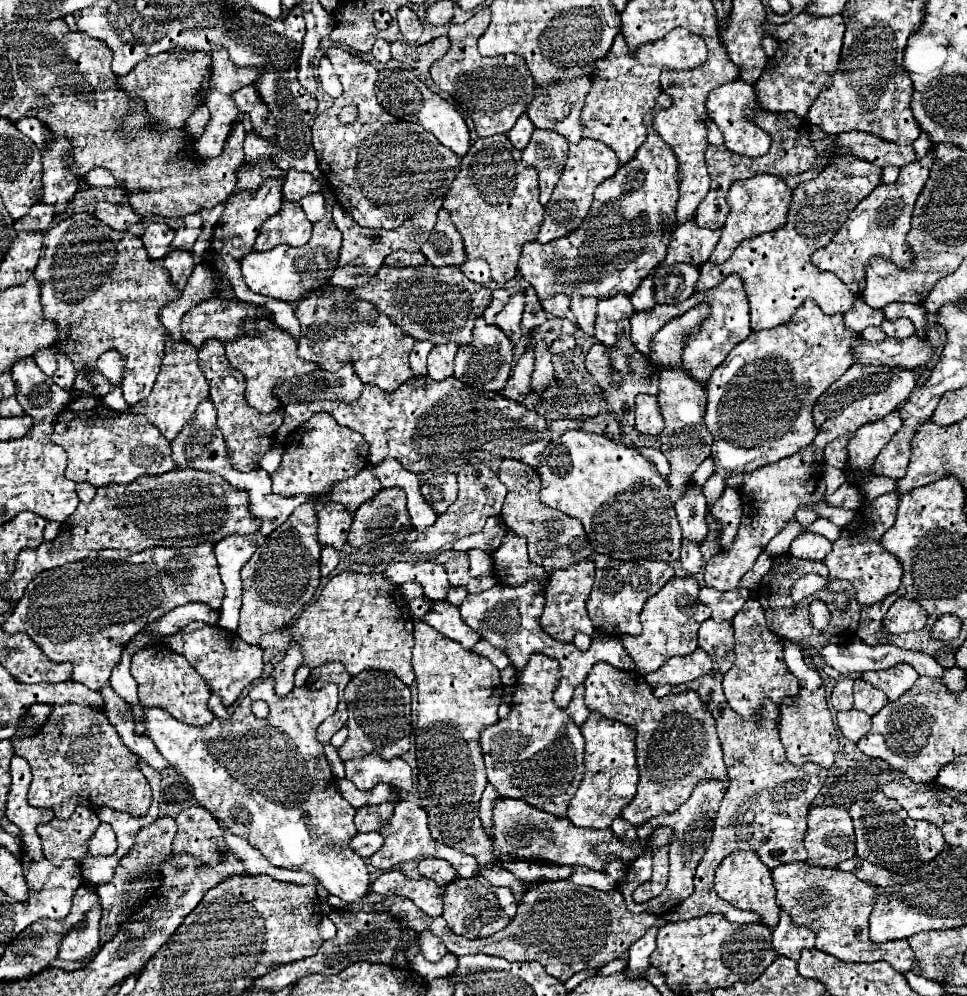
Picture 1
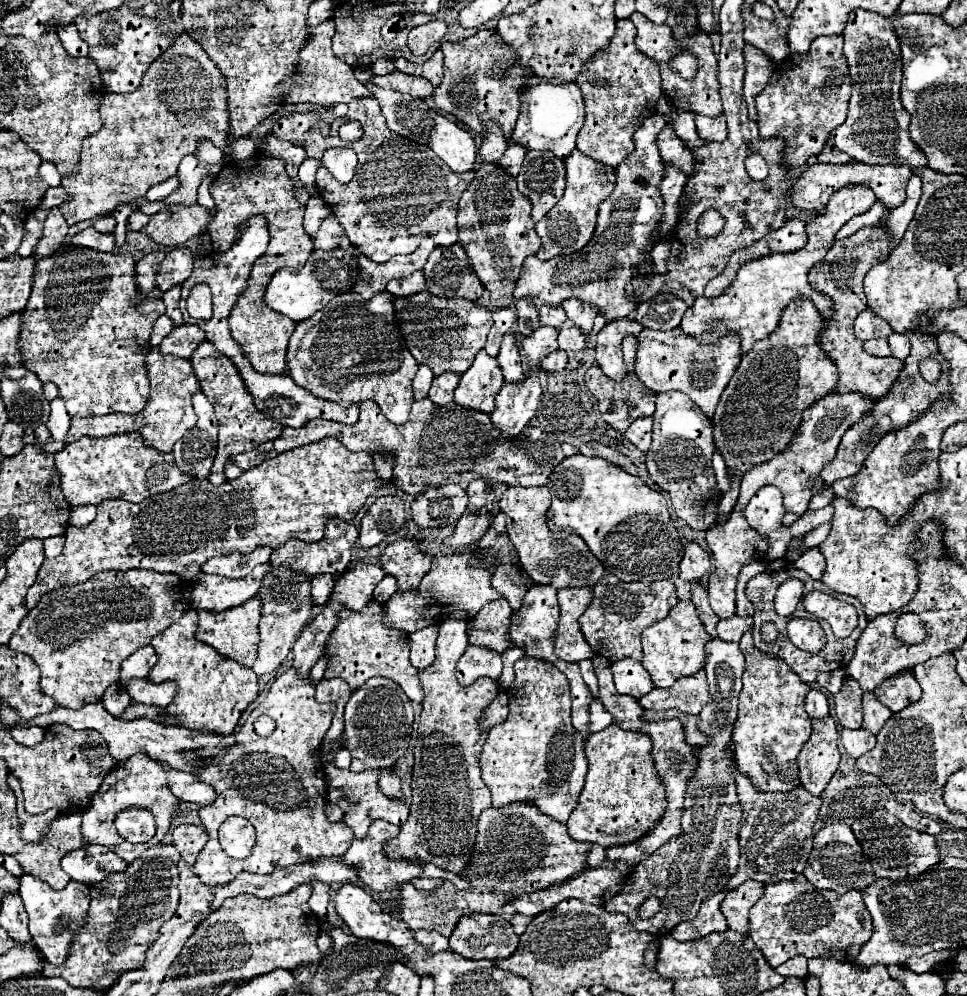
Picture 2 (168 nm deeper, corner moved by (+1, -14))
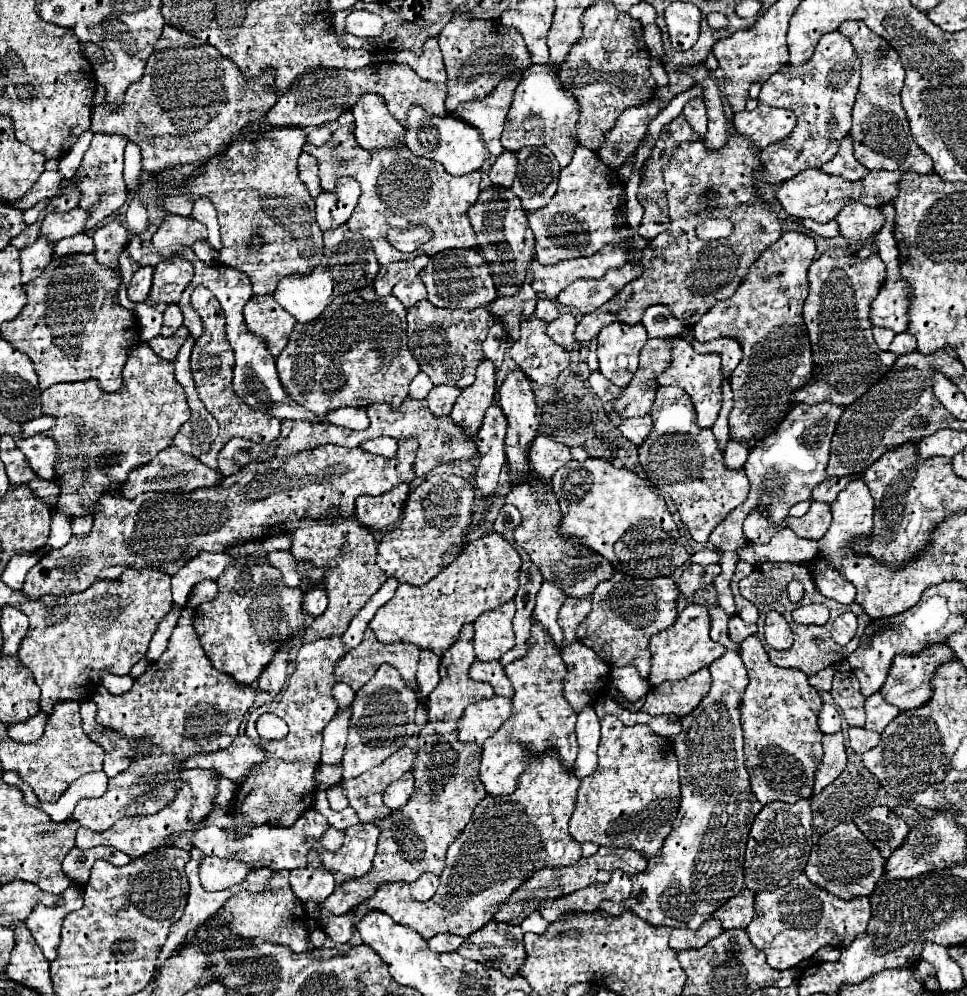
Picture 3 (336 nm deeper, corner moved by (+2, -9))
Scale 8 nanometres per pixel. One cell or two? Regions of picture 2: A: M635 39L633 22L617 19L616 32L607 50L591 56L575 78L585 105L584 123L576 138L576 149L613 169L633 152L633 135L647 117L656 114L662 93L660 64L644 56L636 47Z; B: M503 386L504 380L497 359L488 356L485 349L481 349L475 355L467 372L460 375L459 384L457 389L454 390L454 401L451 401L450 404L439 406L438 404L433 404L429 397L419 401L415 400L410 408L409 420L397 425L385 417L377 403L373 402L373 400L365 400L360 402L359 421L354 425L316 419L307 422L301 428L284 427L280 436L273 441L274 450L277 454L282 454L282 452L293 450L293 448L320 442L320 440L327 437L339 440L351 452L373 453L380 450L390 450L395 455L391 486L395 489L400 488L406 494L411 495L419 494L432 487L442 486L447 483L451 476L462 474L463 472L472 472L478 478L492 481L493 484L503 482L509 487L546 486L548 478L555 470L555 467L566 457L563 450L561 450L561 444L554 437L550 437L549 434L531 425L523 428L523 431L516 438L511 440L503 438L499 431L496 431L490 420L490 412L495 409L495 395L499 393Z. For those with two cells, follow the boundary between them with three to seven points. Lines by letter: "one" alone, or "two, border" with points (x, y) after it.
A: one
B: two, border (454, 401), (462, 407), (489, 414)

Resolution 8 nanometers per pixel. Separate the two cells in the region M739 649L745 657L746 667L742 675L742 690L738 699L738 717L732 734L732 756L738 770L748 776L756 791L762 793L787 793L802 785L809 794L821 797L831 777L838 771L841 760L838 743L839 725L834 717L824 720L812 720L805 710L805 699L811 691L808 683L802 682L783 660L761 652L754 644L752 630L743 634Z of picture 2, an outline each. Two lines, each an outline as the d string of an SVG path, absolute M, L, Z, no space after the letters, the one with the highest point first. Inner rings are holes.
M752 630L743 634L739 649L745 657L746 667L742 675L742 690L738 699L738 717L732 734L732 756L738 770L748 776L756 791L762 793L787 793L801 785L799 777L799 754L812 733L812 719L805 710L805 699L811 691L808 683L802 682L783 660L761 652L754 644Z
M834 717L812 720L812 733L799 757L799 777L802 788L815 797L821 797L831 777L838 771L841 760L838 743L839 725Z

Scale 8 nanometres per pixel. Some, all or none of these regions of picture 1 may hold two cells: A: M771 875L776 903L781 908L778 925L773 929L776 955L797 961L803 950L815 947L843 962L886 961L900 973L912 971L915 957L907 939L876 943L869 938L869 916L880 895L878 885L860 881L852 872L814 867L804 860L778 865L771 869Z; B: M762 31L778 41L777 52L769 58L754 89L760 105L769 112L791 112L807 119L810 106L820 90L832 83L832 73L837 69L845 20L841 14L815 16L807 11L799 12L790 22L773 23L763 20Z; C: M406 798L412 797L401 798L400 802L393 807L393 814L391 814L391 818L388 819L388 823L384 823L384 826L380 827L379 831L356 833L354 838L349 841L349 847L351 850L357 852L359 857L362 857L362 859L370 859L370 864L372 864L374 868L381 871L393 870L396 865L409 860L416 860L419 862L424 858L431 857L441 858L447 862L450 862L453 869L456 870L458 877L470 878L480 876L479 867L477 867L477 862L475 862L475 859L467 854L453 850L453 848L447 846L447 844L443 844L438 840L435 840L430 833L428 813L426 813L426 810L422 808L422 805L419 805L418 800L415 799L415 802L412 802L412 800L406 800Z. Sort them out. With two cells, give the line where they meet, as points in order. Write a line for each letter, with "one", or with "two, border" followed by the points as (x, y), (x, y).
A: two, border (781, 911), (783, 910), (797, 924), (803, 925), (815, 934), (815, 946)
B: one
C: two, border (379, 830), (383, 837), (383, 843), (368, 858)

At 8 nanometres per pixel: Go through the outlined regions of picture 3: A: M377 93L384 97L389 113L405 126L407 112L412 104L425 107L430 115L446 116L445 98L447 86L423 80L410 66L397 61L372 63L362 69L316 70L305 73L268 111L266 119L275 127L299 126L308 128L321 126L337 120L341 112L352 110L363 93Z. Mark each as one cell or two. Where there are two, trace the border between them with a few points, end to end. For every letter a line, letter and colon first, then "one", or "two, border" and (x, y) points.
A: one

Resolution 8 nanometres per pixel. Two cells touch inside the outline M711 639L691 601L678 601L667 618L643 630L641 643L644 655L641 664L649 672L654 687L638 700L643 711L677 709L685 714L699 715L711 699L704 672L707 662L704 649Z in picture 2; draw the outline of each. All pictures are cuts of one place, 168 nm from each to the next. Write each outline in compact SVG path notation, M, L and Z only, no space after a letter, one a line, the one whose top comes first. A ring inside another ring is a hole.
M678 601L669 615L641 633L642 666L649 672L650 681L655 688L670 688L679 678L693 676L704 670L707 656L705 646L712 636L708 635L691 601Z
M701 670L693 676L679 678L670 688L654 687L638 702L643 711L677 709L685 714L699 715L710 699L706 673Z

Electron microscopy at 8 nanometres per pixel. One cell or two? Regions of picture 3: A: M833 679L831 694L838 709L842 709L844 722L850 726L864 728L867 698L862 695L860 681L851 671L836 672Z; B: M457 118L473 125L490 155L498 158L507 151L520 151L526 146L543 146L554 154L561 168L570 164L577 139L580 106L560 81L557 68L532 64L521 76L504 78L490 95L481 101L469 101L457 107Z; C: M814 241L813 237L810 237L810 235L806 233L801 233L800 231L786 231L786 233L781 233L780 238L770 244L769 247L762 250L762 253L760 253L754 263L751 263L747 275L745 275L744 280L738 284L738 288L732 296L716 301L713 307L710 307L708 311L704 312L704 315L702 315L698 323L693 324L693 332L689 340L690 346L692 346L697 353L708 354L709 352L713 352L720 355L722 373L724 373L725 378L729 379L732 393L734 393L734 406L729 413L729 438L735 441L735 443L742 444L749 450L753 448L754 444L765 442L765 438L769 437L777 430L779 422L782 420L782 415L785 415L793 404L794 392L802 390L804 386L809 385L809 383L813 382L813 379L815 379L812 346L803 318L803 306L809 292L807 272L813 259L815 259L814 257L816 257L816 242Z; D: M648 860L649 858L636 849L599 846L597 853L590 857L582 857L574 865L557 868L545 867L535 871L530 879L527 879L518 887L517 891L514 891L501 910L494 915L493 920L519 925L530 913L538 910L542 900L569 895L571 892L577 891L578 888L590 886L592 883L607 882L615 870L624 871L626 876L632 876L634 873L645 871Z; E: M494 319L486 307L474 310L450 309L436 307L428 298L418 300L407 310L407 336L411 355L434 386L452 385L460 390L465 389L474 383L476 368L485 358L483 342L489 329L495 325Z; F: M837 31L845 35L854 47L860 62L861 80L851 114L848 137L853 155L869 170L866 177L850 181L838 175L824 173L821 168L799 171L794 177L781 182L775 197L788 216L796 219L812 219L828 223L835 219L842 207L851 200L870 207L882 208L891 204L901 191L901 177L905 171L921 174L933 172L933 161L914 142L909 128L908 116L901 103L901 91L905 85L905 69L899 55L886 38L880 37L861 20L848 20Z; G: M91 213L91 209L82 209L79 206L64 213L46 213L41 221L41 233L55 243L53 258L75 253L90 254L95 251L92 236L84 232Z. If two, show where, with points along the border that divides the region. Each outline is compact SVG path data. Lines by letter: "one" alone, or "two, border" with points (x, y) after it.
A: one
B: two, border (521, 76), (514, 87), (500, 135), (501, 144), (505, 149)
C: two, border (692, 336), (703, 342), (725, 335), (737, 340), (742, 356), (728, 378)
D: one
E: one
F: two, border (869, 170), (872, 168), (884, 168), (903, 171)
G: two, border (83, 231), (61, 238), (55, 244)

